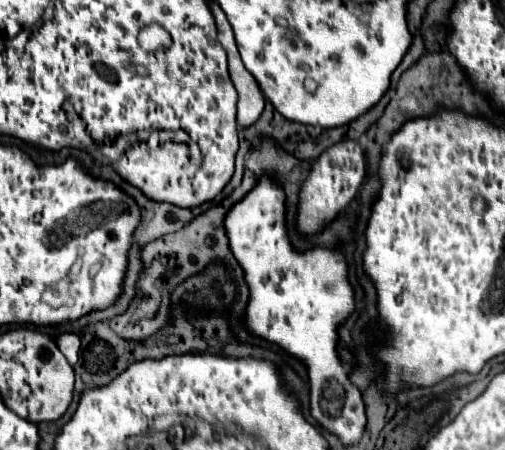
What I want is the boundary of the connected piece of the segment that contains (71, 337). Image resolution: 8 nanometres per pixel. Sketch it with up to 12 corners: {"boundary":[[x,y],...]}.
{"boundary":[[74,332],[56,336],[60,352],[70,364],[78,362],[80,336]]}

